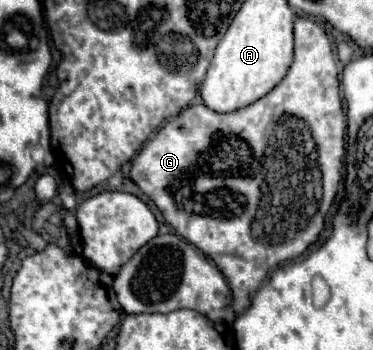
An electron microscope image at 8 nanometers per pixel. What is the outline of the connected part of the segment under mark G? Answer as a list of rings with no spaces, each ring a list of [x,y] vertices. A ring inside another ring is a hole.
[[[298,18],[294,24],[294,62],[288,74],[272,92],[228,114],[214,112],[204,104],[188,106],[176,118],[166,122],[158,130],[158,134],[150,138],[142,146],[138,156],[132,160],[132,180],[142,188],[144,194],[148,194],[154,200],[166,222],[182,238],[186,238],[190,244],[200,248],[208,258],[212,258],[216,266],[222,270],[232,290],[232,310],[236,314],[242,314],[248,308],[252,292],[258,290],[258,286],[262,284],[272,266],[280,264],[282,260],[292,260],[300,256],[324,228],[324,216],[330,210],[330,204],[334,202],[334,196],[344,176],[346,156],[346,116],[340,100],[338,74],[340,72],[332,54],[332,44],[326,32],[316,22]],[[300,116],[314,118],[314,134],[312,122]],[[238,142],[242,142],[244,146],[244,164],[232,168],[228,166],[226,150],[240,150]]]

